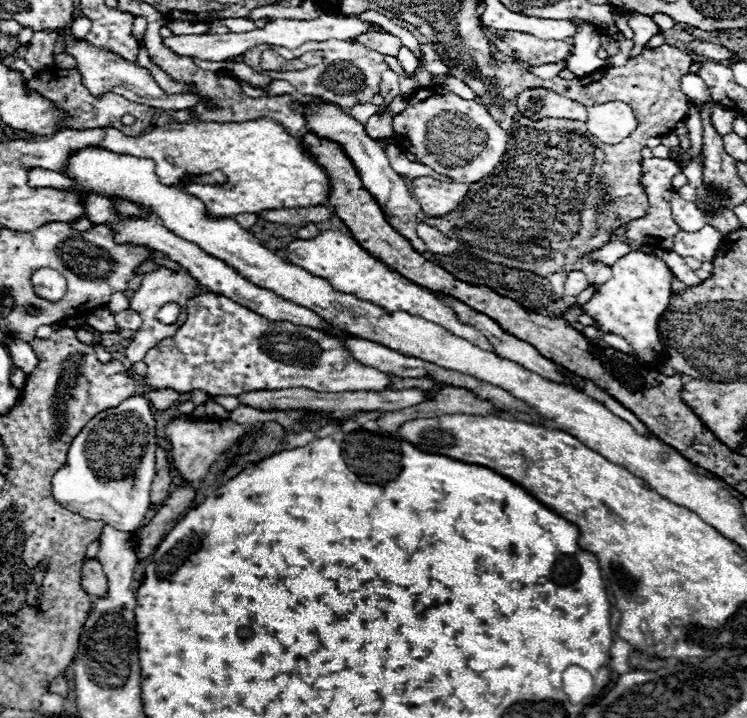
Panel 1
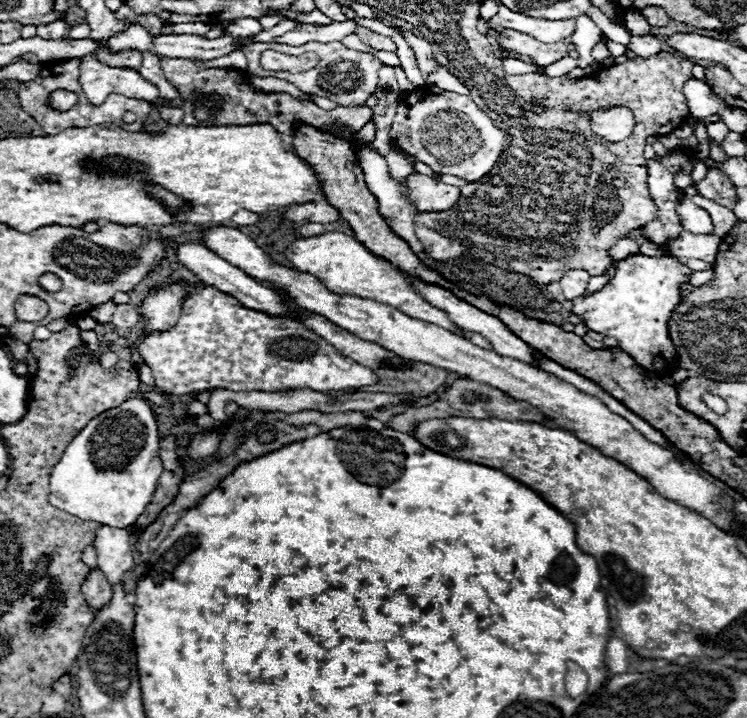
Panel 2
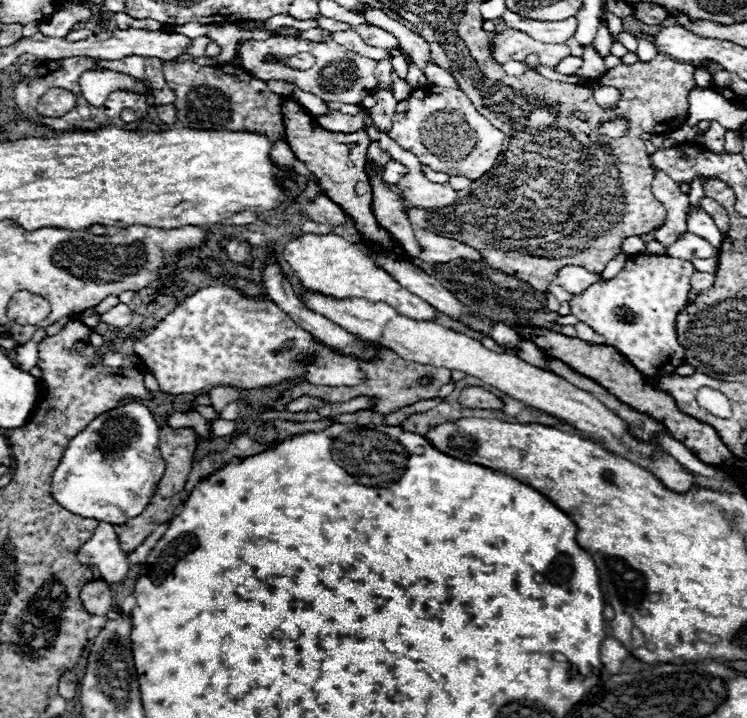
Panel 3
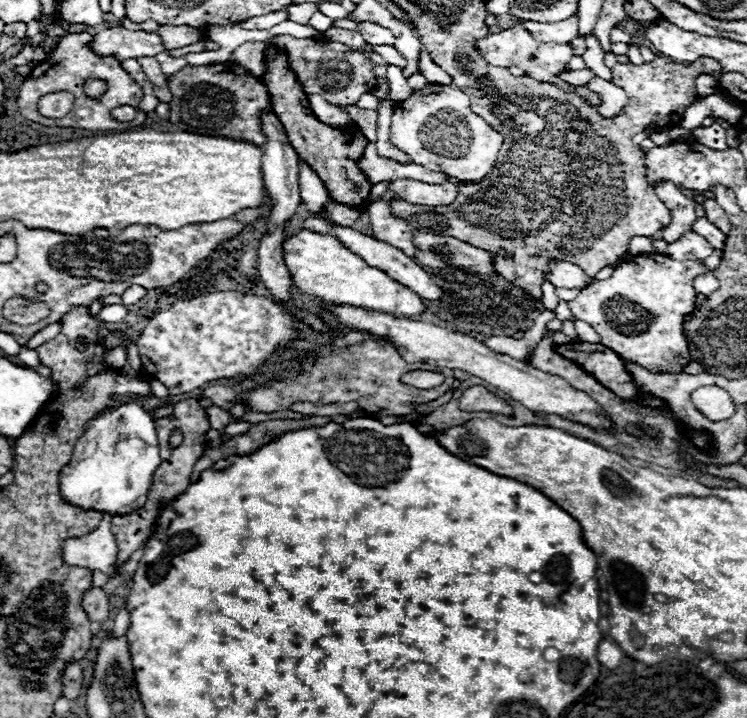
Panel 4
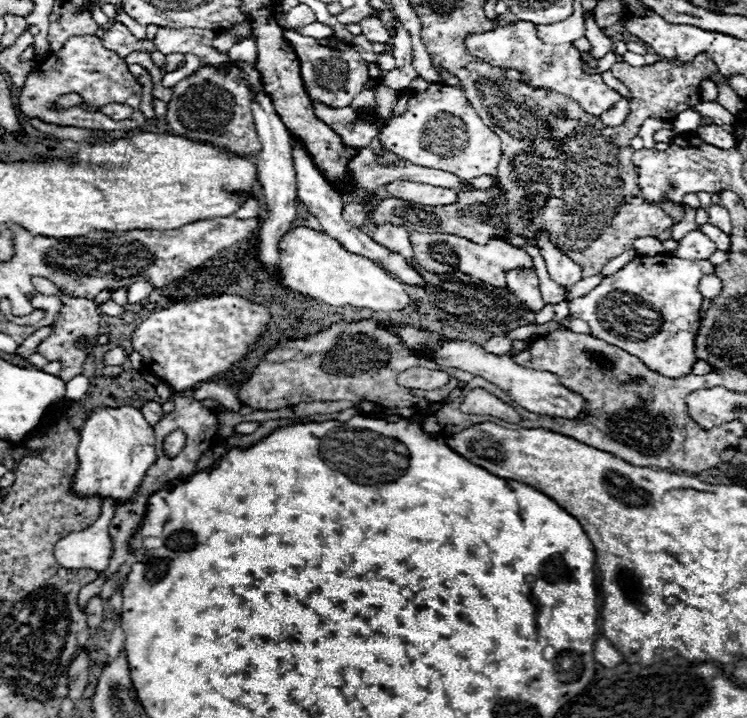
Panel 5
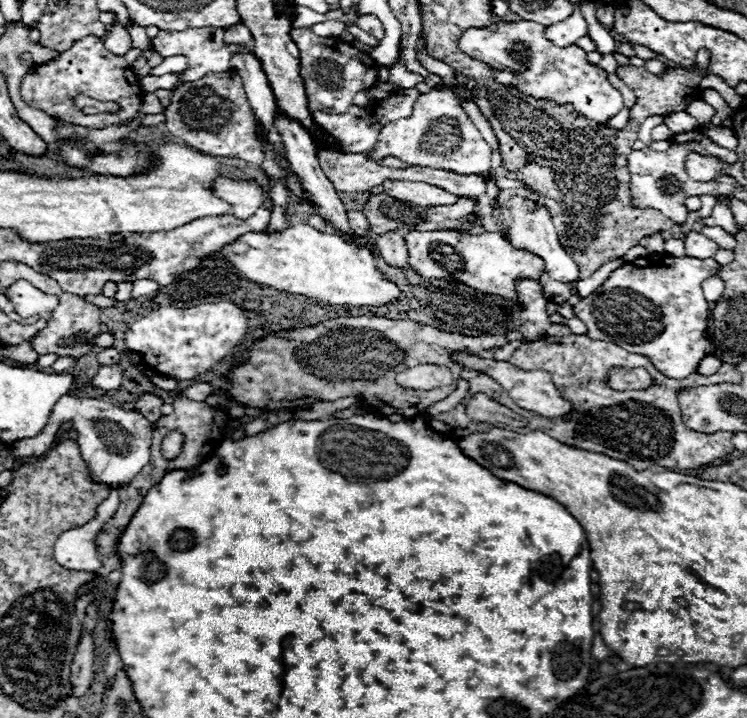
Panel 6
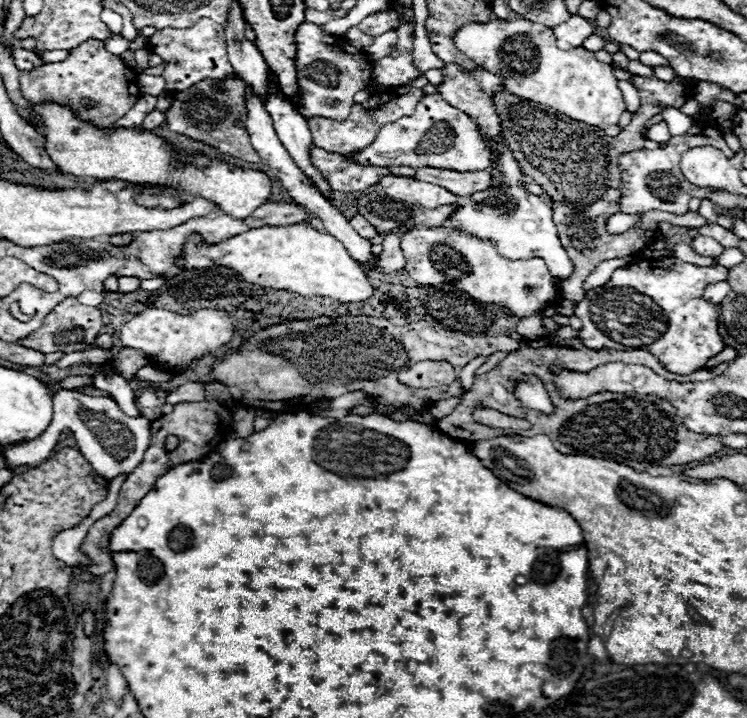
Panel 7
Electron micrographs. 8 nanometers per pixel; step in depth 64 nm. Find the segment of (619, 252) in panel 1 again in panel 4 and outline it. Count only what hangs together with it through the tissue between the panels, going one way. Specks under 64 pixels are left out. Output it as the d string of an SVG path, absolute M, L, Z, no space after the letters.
M634 236L630 240L630 252L632 252L632 256L638 256L638 254L650 254L650 252L654 254L658 250L652 246L650 238L646 238L646 236Z

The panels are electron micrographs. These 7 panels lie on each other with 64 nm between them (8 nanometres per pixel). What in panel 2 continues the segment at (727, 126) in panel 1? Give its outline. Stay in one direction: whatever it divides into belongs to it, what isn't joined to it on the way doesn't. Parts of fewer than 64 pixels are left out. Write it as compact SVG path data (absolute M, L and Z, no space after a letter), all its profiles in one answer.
M710 116L710 118L706 120L706 124L708 124L708 138L710 138L710 142L716 144L716 146L720 146L722 140L724 140L724 136L726 136L730 130L726 128L726 124L724 124L718 116Z

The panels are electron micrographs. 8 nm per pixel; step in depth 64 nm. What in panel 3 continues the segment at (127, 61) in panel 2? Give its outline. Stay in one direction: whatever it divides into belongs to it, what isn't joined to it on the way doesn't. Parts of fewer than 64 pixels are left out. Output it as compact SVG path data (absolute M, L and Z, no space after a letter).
M128 56L124 60L96 60L98 64L102 66L108 66L112 70L118 70L118 72L124 72L124 74L132 74L132 78L140 80L142 84L146 84L144 80L144 58L142 56Z

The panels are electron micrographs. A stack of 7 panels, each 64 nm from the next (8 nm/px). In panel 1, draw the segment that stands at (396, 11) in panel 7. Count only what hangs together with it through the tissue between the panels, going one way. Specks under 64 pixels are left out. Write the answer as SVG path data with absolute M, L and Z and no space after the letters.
M364 32L358 36L358 42L380 52L380 54L390 54L390 56L396 56L398 54L398 48L400 48L400 40L392 34L378 34L378 32Z

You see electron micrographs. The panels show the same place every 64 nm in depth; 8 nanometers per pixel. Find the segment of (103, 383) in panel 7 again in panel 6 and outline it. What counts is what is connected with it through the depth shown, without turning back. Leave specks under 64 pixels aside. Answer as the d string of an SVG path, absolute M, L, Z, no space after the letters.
M118 364L100 366L98 374L90 380L90 384L102 390L118 390L122 386L122 368Z

